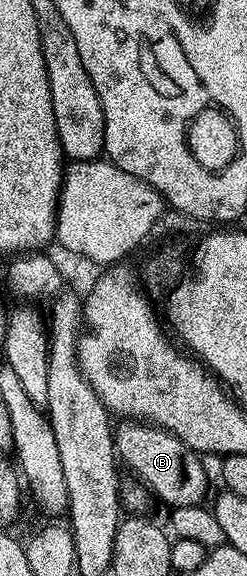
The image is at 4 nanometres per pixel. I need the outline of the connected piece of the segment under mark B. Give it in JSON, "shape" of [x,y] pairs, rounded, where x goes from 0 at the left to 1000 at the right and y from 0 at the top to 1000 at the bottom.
{"shape":[[[518,726],[462,743],[470,790],[506,814],[538,819],[547,832],[599,849],[619,863],[680,875],[684,884],[773,875],[826,875],[842,854],[842,819],[826,814],[814,786],[761,778],[704,753],[595,733]]]}

